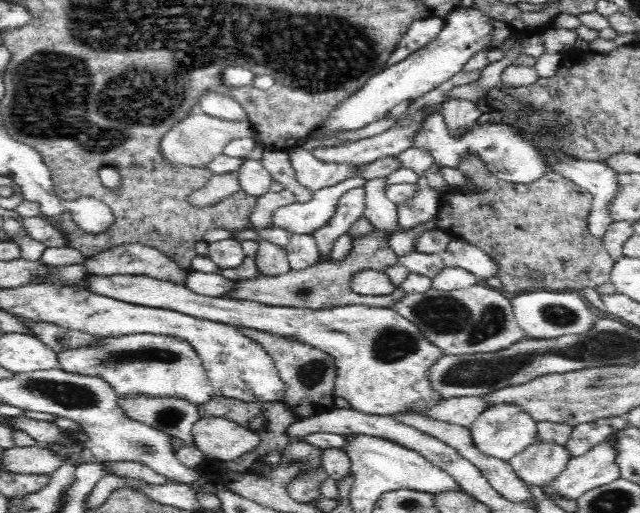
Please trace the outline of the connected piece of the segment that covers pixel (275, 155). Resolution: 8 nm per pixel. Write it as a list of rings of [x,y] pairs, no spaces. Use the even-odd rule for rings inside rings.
[[[263,148],[262,163],[273,180],[283,184],[285,189],[296,196],[297,203],[306,203],[312,199],[313,190],[301,186],[296,179],[296,172],[290,161],[290,154],[287,150]]]

